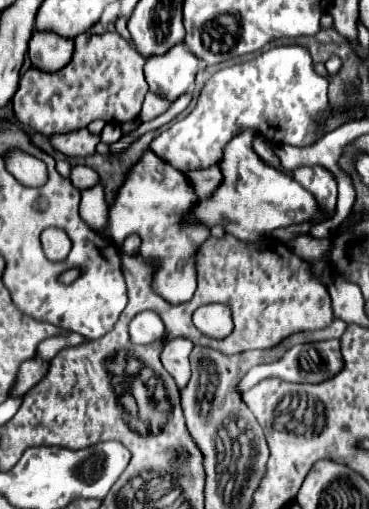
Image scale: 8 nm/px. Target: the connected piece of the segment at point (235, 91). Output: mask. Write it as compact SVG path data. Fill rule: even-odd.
M291 45L291 47L275 47L263 55L259 55L253 61L233 65L227 69L217 71L201 89L197 97L197 105L191 109L191 113L173 123L165 133L153 139L151 151L159 153L159 157L171 161L177 169L193 171L193 169L205 169L211 167L215 161L221 161L225 145L245 129L253 129L255 135L281 145L295 145L295 147L309 147L321 139L317 121L323 119L325 111L329 109L327 101L327 79L317 75L311 65L311 55L307 49Z

